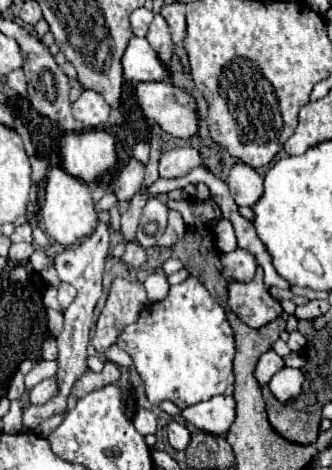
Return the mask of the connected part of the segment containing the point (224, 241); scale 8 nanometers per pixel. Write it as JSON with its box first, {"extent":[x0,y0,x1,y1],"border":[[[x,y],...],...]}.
{"extent":[215,219,237,253],"border":[[[221,219],[215,225],[215,245],[221,253],[231,253],[231,251],[237,249],[237,239],[235,239],[233,227],[227,219]]]}

